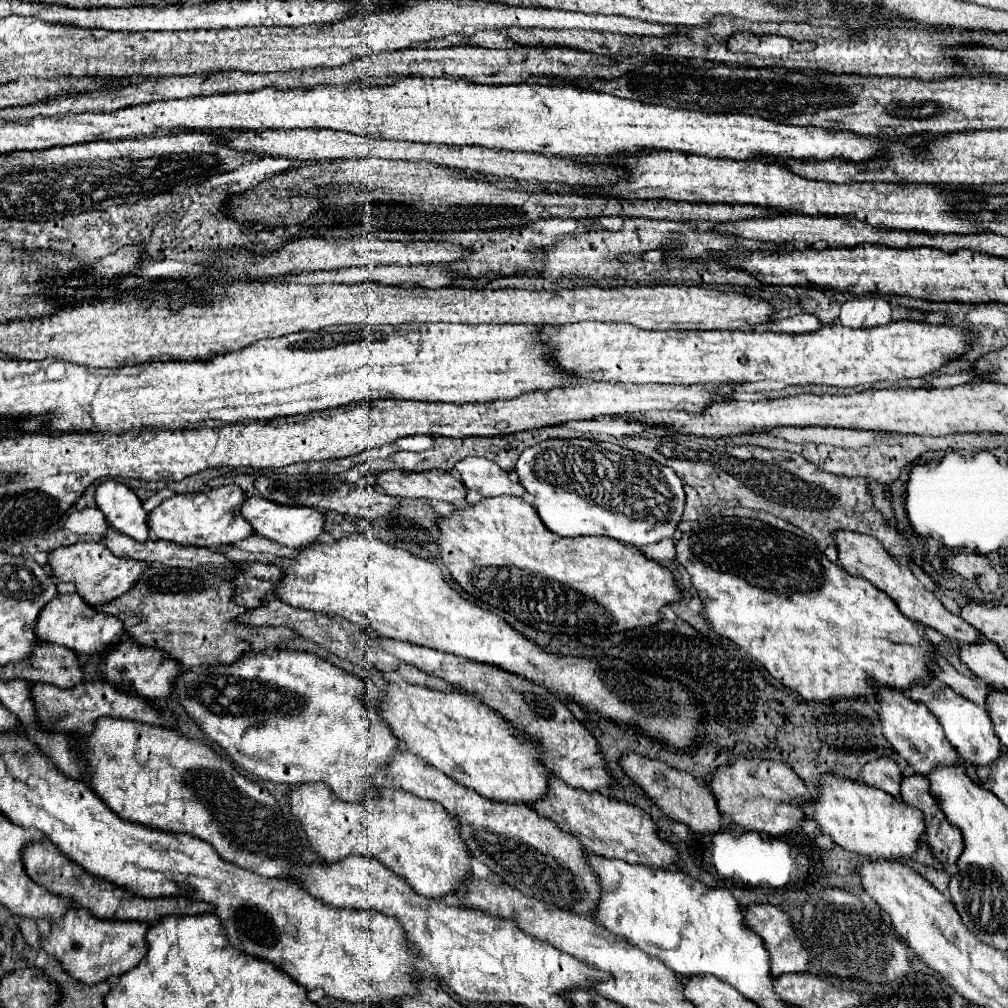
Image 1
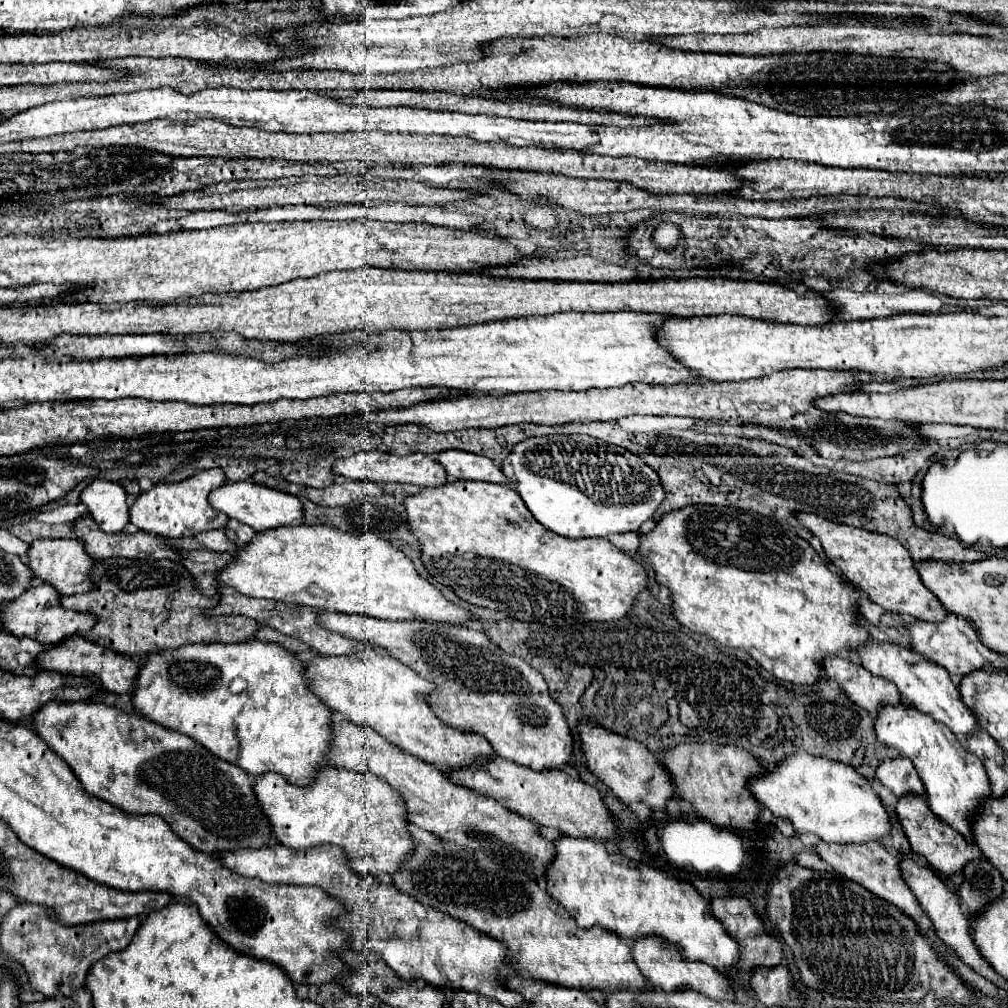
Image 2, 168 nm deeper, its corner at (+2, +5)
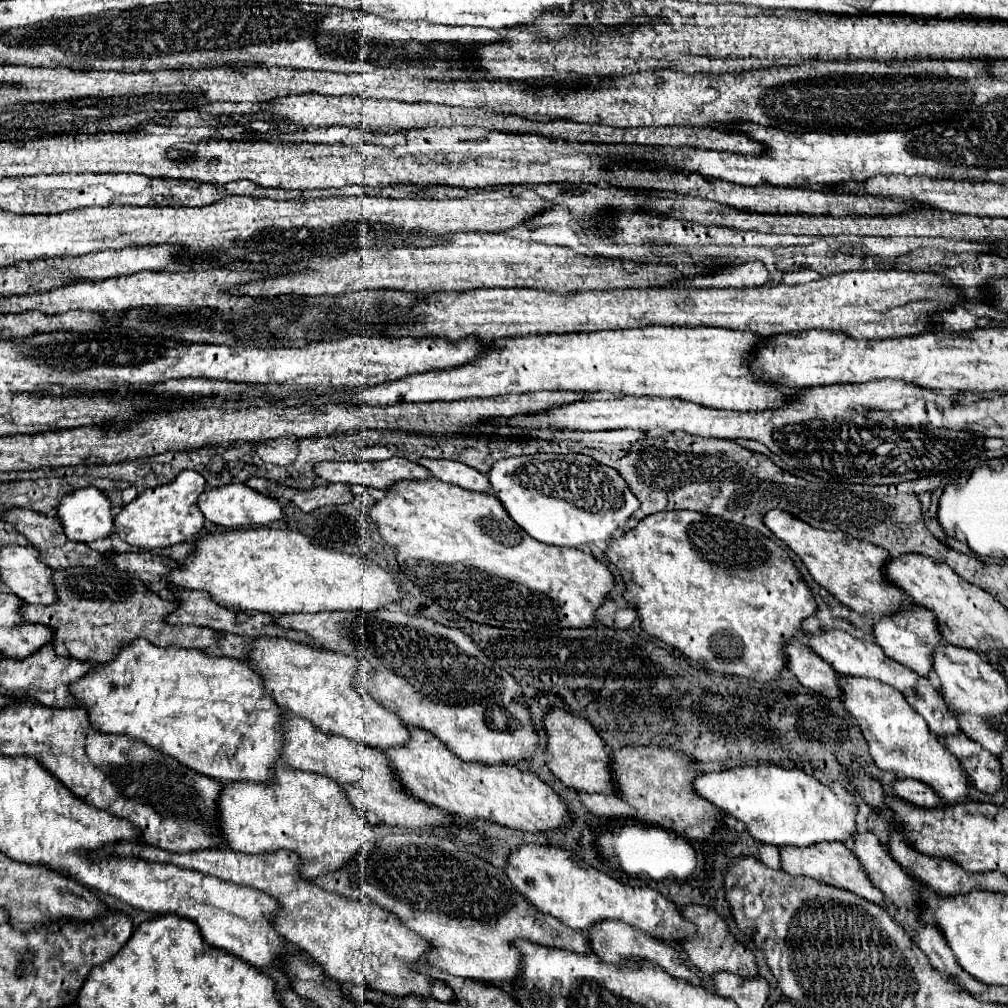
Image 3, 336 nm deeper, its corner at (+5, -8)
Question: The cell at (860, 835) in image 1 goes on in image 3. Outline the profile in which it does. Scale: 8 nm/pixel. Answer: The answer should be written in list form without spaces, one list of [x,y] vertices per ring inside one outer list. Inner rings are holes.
[[[750,764],[750,766],[738,766],[724,772],[712,772],[712,774],[700,774],[694,780],[696,792],[722,808],[726,814],[742,820],[748,828],[748,832],[766,844],[774,846],[810,846],[818,842],[848,842],[854,838],[856,832],[856,814],[858,806],[856,802],[844,802],[840,800],[828,784],[822,784],[812,774],[806,774],[804,770],[796,766],[776,766],[776,764]]]

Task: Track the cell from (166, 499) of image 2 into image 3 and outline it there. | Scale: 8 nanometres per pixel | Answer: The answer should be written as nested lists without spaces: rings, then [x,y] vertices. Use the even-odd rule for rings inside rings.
[[[184,470],[170,484],[146,490],[134,502],[126,504],[114,518],[114,532],[124,542],[146,550],[162,550],[180,542],[194,542],[204,528],[204,516],[196,504],[204,490],[206,480],[202,480],[202,474]]]

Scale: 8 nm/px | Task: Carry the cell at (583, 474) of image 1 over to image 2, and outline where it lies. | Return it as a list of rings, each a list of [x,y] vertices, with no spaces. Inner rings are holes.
[[[551,435],[525,439],[517,443],[503,459],[501,471],[509,483],[515,485],[515,491],[521,495],[533,517],[543,527],[563,537],[607,537],[611,533],[639,531],[639,527],[653,517],[655,509],[665,499],[657,473],[653,473],[643,459],[617,445],[599,445],[599,439],[589,435]]]

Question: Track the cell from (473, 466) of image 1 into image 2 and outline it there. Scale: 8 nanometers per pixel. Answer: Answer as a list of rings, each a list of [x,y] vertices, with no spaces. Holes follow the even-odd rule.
[[[449,449],[449,451],[441,451],[437,455],[437,461],[445,467],[447,475],[453,479],[489,481],[489,483],[501,483],[501,485],[507,483],[503,471],[491,459],[475,453]]]

